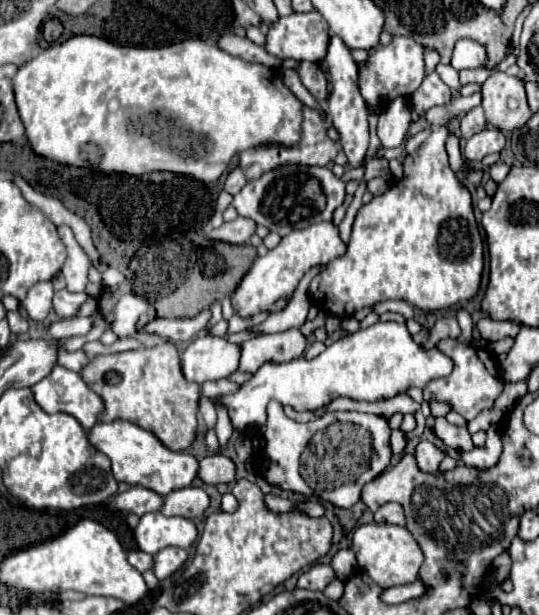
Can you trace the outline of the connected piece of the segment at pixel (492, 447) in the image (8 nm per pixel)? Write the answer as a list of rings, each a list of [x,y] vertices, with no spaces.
[[[493,424],[487,432],[487,442],[483,448],[475,448],[473,452],[467,452],[467,454],[461,454],[463,462],[467,466],[473,466],[477,470],[487,470],[491,466],[495,466],[499,462],[499,456],[501,456],[501,430],[497,424]]]

